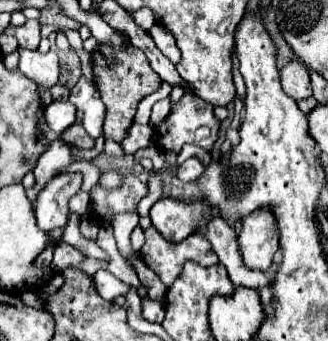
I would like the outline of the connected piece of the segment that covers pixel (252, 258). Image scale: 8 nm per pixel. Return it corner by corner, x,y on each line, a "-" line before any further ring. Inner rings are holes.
255,210
251,212
245,220
243,220
243,230
237,236
237,244
239,244
239,254
245,262
245,266
249,270
267,270
273,262
273,254
279,248
279,234
275,234
275,222
271,218
269,210

